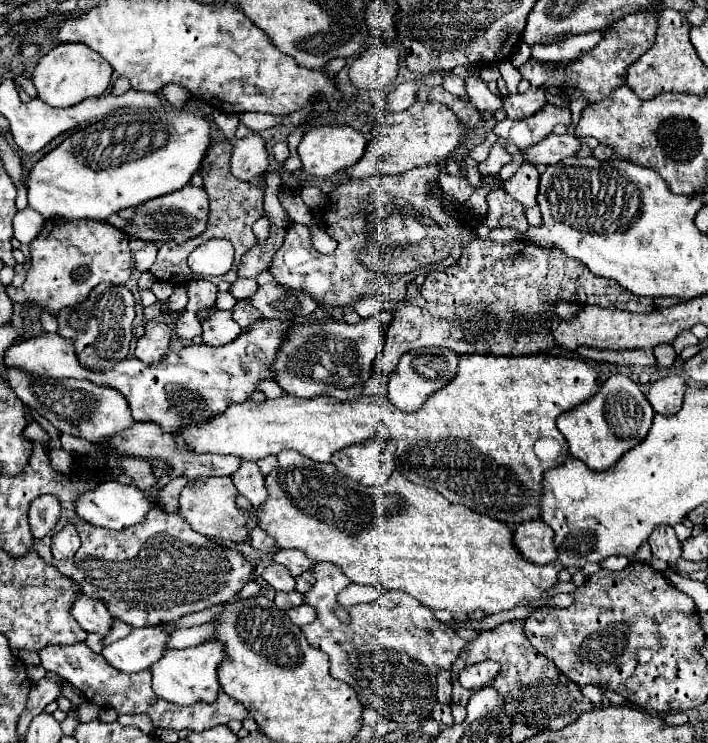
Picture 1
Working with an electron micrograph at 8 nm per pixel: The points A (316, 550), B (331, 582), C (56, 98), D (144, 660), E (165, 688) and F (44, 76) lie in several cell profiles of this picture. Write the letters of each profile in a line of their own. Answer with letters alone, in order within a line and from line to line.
A
B
C F
D
E

